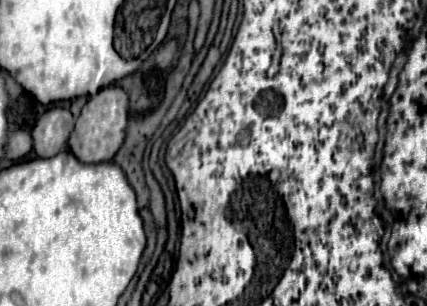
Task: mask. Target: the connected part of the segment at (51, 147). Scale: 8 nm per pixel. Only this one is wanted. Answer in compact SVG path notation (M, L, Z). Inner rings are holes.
M64 108L48 110L34 126L32 140L34 140L34 152L40 158L50 158L62 150L66 150L66 140L72 130L72 114Z

